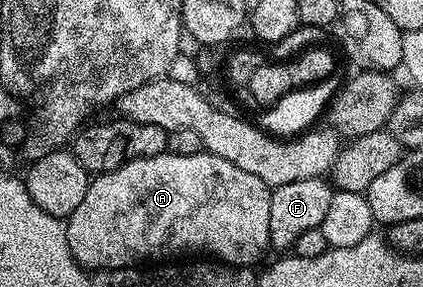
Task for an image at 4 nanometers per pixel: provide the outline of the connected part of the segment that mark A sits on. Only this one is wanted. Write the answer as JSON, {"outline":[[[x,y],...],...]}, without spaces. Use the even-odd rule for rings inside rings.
{"outline":[[[166,151],[158,153],[156,157],[136,157],[133,161],[127,161],[121,167],[117,167],[113,171],[108,173],[100,173],[88,184],[87,190],[85,191],[85,199],[81,199],[80,205],[77,207],[77,211],[73,211],[71,216],[66,218],[65,224],[67,227],[67,238],[69,239],[69,251],[77,259],[77,263],[82,265],[84,270],[87,271],[98,271],[101,269],[130,269],[138,266],[146,257],[167,257],[163,259],[175,259],[178,253],[208,253],[208,258],[214,259],[216,262],[224,265],[234,265],[236,267],[251,267],[256,263],[255,260],[262,255],[263,252],[268,252],[271,240],[269,239],[269,199],[271,198],[271,189],[261,179],[257,179],[257,175],[249,175],[249,171],[241,171],[241,167],[233,167],[233,163],[229,163],[229,159],[221,159],[217,155],[213,155],[209,152],[201,152],[197,155],[173,155]]]}

